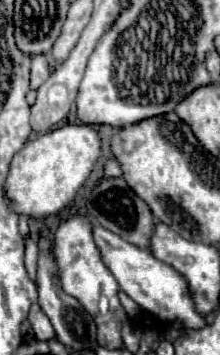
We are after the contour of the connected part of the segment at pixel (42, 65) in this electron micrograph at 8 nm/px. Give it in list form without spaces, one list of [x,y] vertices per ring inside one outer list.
[[[34,55],[30,69],[30,87],[38,89],[50,77],[50,57]]]

